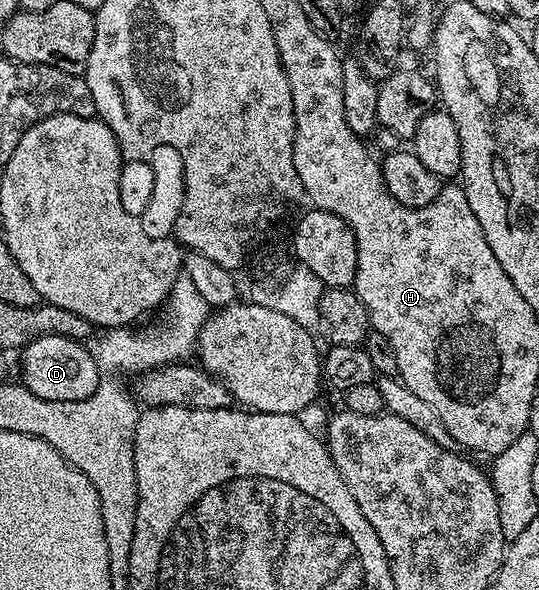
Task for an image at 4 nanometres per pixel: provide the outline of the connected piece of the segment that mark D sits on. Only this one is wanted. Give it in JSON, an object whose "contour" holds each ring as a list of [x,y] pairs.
{"contour":[[[58,334],[36,338],[20,352],[22,384],[43,400],[85,400],[98,387],[101,374],[94,354],[84,347],[78,340],[59,337]]]}

